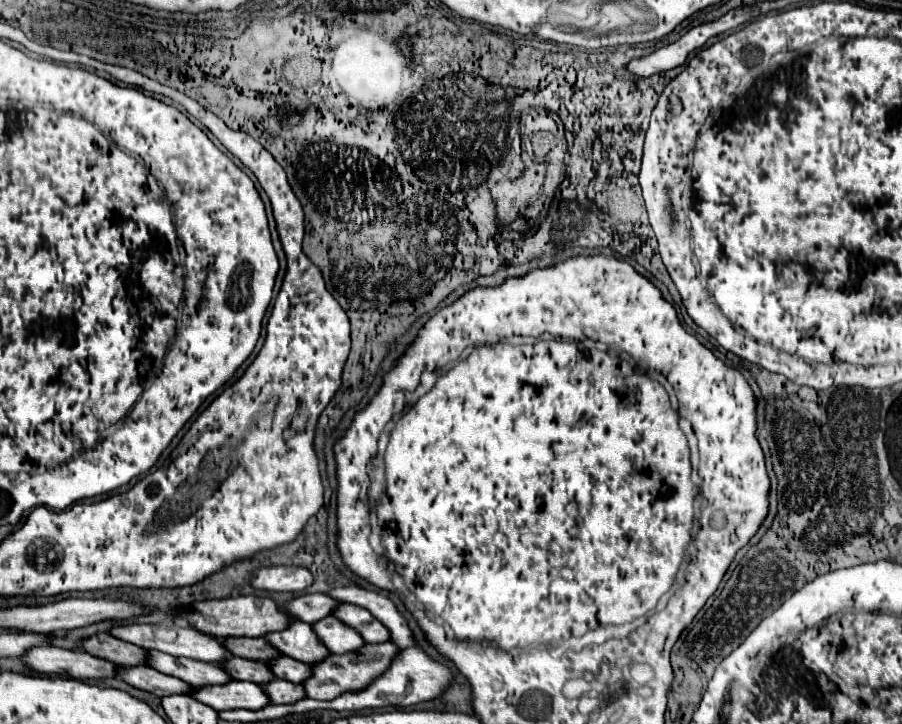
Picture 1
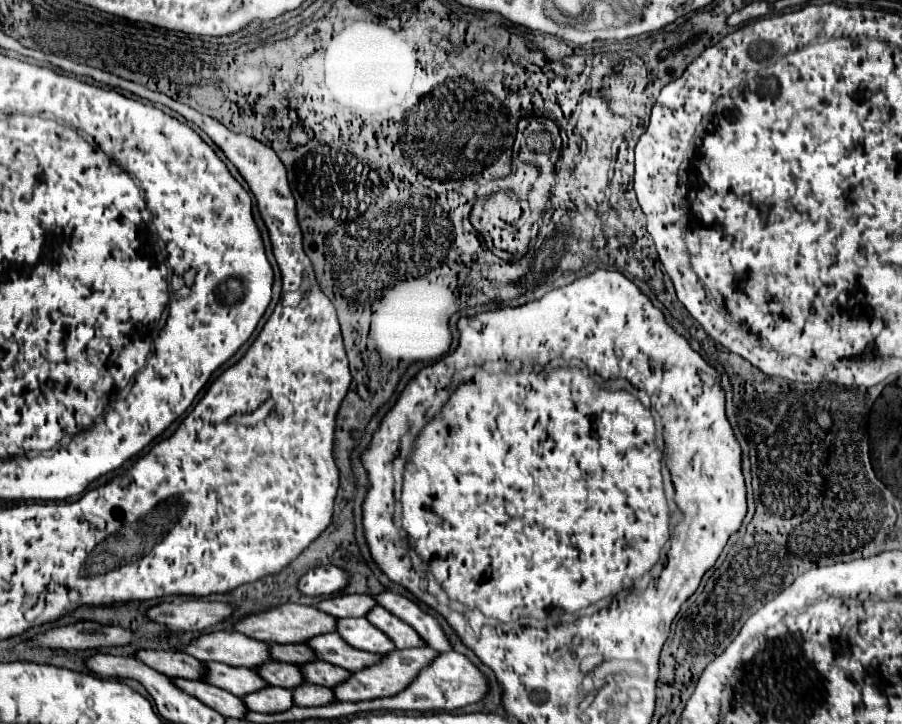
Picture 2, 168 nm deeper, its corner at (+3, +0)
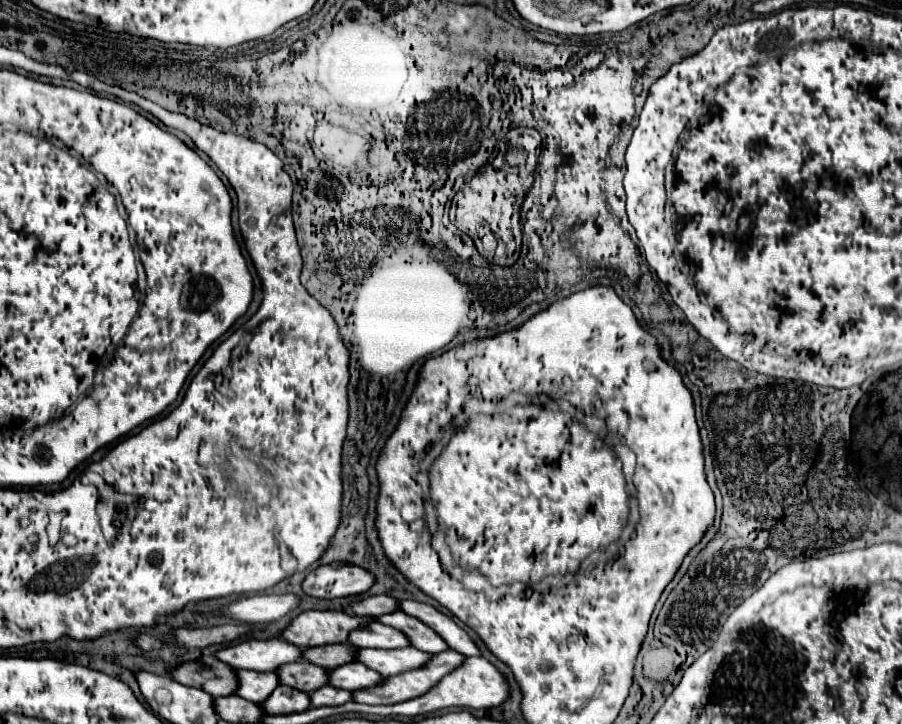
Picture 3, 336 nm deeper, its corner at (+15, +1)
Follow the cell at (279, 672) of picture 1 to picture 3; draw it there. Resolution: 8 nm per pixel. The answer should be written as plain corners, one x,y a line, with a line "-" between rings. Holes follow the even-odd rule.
353,662
329,670
329,684
333,688
355,690
355,688
365,688
365,684
377,684
377,680
381,680
381,674
369,672
369,668
361,668
361,664

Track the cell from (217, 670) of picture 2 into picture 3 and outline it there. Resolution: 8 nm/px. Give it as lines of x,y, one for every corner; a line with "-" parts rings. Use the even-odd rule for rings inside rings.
237,670
237,690
235,694
261,704
261,700
265,700
273,688
277,688
277,676
275,672
249,672
249,670

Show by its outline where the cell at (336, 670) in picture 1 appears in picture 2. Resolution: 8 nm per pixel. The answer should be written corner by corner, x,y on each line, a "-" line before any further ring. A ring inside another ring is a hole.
423,647
423,649
403,649
403,651
393,651
393,653
387,653
383,657
381,663
373,665
373,667
367,667
363,671
355,671
351,675
351,679
347,679
345,683
337,685
333,691
335,691
335,697
337,701
367,701
367,699
381,699
381,697
391,697
391,695
397,695
401,693
401,689
407,689
413,681
413,677
417,677
417,673
429,663
433,661
433,655
437,657
439,651
435,649
429,649
429,647

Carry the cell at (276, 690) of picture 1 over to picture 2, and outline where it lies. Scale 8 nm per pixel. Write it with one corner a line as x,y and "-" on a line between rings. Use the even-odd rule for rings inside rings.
305,683
305,685
299,685
297,689
293,689
293,701
295,701
295,705
301,705
301,707
321,707
321,705
333,703
335,699
333,699
333,691
329,687

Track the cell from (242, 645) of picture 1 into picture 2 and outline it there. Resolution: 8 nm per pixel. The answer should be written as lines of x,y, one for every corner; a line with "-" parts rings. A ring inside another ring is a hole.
273,645
271,647
271,655
277,661
287,661
287,663
295,663
295,665
305,665
305,663
313,663
317,661
317,655
313,655
313,649
309,649
309,645

